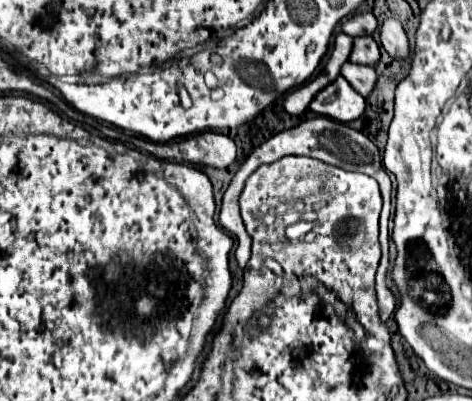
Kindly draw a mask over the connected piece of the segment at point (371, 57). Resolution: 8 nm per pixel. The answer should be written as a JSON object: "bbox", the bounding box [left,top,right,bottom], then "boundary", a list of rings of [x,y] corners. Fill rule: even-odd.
{"bbox":[349,35,379,65],"boundary":[[[371,35],[355,37],[349,61],[361,65],[375,65],[379,61],[379,45],[375,43],[375,39]]]}

